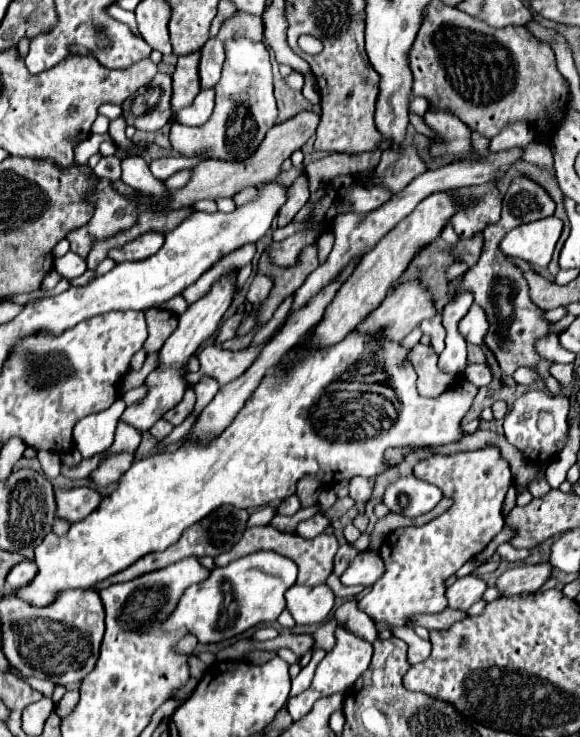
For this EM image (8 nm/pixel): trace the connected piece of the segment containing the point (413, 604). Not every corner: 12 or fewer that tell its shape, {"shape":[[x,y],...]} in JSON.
{"shape":[[496,447],[428,457],[454,499],[396,529],[358,601],[390,627],[446,609],[444,581],[504,527],[514,483]]}

